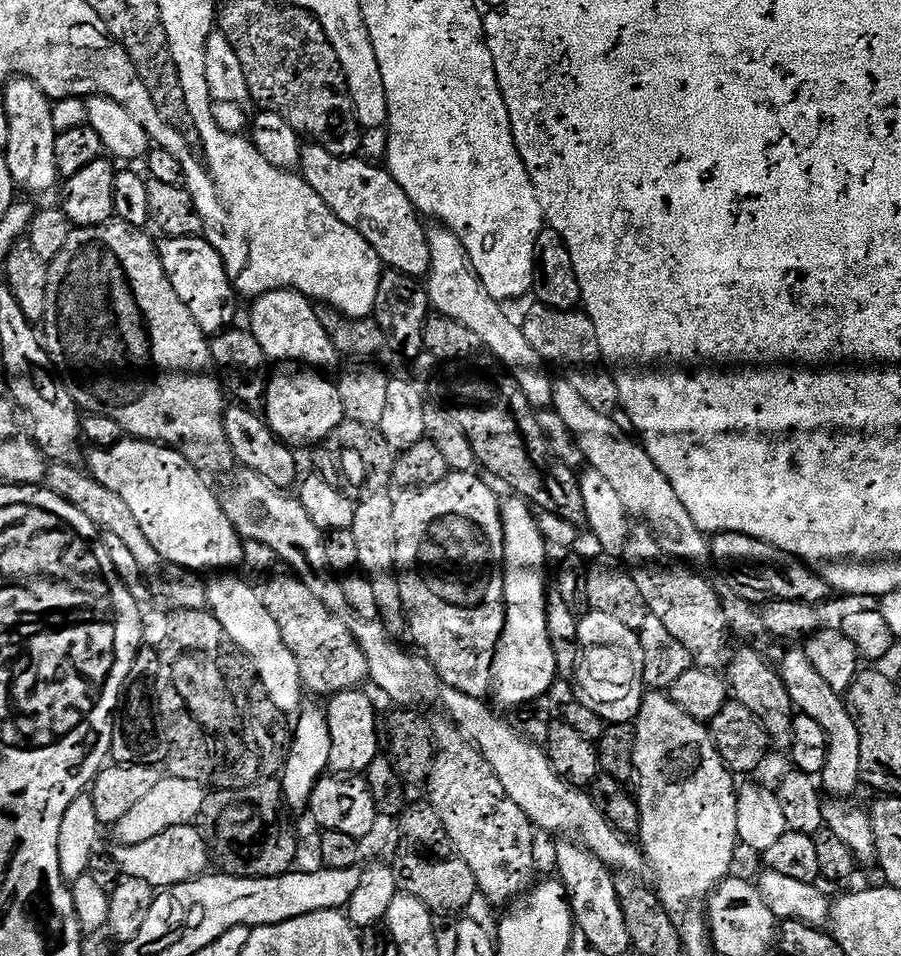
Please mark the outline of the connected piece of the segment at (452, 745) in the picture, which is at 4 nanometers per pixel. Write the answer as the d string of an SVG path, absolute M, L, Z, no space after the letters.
M437 723L434 728L434 759L426 781L427 803L435 808L438 818L442 818L442 826L446 830L448 840L456 847L453 848L455 855L461 856L466 866L470 866L476 879L477 893L481 897L485 896L492 904L511 905L529 891L537 879L537 833L527 814L508 797L502 782L492 773L492 767L486 763L476 745L469 742L455 724L443 723Z

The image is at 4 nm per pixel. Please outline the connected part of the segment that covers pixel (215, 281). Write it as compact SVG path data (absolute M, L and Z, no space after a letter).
M200 236L168 238L159 245L160 261L174 286L174 294L190 310L194 322L205 334L220 334L233 327L236 316L238 293L232 286L232 280L224 269L224 260Z

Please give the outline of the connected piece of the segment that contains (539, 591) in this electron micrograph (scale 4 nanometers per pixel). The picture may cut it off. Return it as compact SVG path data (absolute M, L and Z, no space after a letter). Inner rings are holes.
M518 498L505 499L500 509L504 523L504 604L508 607L508 617L494 669L494 697L504 708L516 708L546 695L558 677L548 633L550 585L544 581L550 548L531 511Z

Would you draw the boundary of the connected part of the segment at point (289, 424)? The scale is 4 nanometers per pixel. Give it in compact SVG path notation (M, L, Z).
M300 366L296 372L280 372L271 377L268 381L268 389L264 391L262 401L262 415L268 421L270 430L283 444L291 446L293 449L300 450L303 444L316 444L320 446L327 441L339 424L344 423L344 403L340 397L339 387L327 380L327 375L321 374L316 370L309 370L307 367Z

